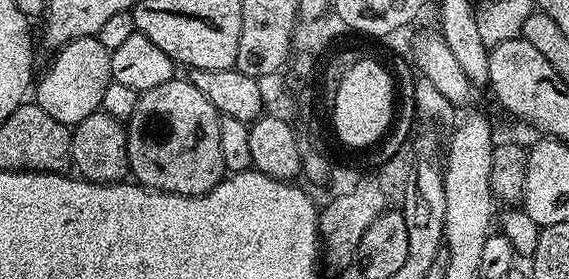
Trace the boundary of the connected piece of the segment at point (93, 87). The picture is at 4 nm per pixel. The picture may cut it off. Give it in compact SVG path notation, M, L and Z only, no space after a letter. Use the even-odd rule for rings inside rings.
M97 36L81 37L70 41L53 54L54 62L46 74L39 76L36 81L36 104L52 119L71 127L79 125L88 115L99 112L104 99L104 91L110 86L111 50L104 48L98 42Z

